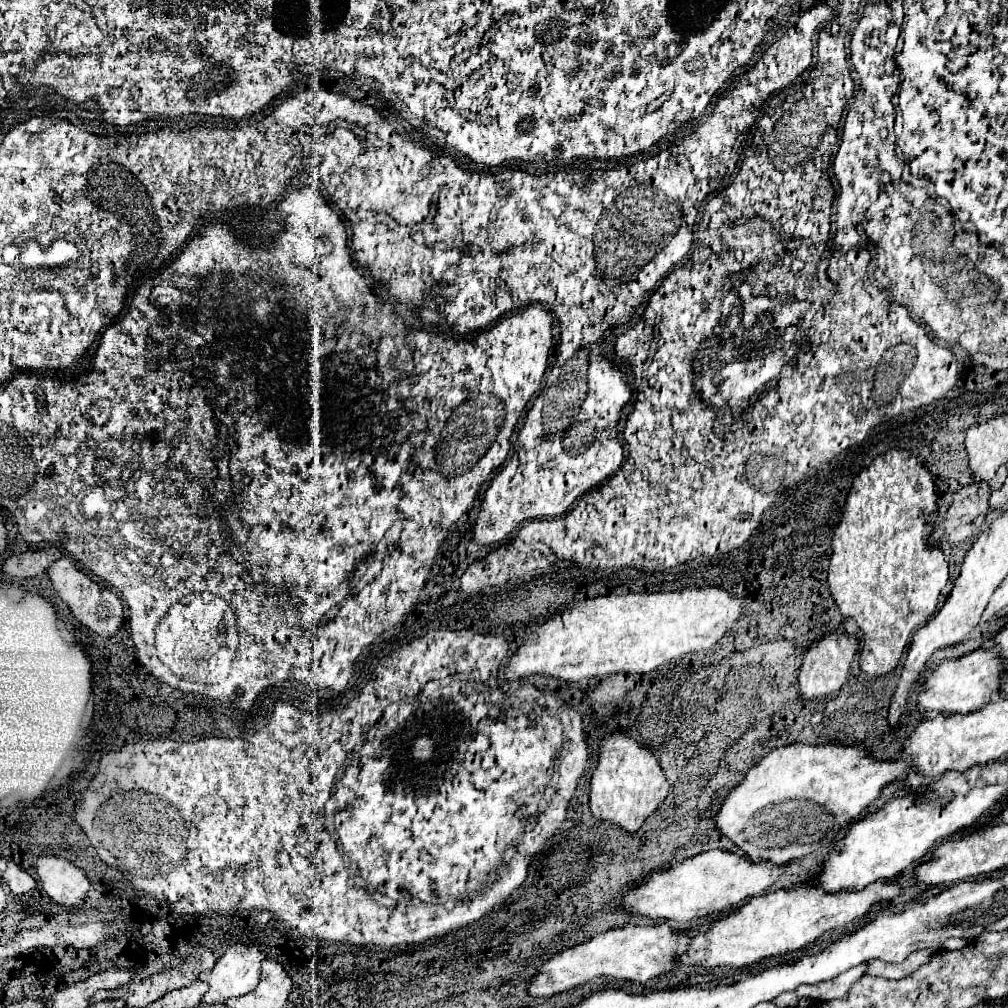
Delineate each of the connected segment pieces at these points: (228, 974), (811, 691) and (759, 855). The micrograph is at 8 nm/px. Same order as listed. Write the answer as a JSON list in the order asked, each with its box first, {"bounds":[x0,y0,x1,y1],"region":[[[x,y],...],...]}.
[{"bounds":[199,944,265,1004],"region":[[[235,944],[217,962],[211,972],[203,972],[199,978],[209,984],[203,996],[205,1004],[227,1002],[233,996],[247,994],[257,988],[261,976],[261,962],[265,954],[257,946]]]},{"bounds":[799,630,859,700],"region":[[[833,630],[827,636],[815,640],[803,654],[803,662],[801,662],[801,670],[799,670],[801,696],[807,700],[813,700],[813,698],[837,694],[849,676],[849,668],[851,668],[853,656],[857,652],[857,646],[859,646],[857,636],[849,634],[847,630]]]},{"bounds":[713,744,903,864],"region":[[[791,744],[773,748],[745,774],[745,778],[735,788],[729,790],[717,814],[713,816],[713,826],[723,836],[733,840],[733,844],[739,846],[753,862],[767,860],[775,864],[789,864],[817,850],[827,850],[827,842],[833,842],[839,836],[843,822],[849,822],[869,806],[875,806],[879,792],[891,782],[899,780],[903,772],[903,760],[879,762],[855,746]]]}]

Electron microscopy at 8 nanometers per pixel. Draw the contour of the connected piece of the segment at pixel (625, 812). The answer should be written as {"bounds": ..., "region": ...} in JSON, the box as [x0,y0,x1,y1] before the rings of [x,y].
{"bounds":[589,730,669,834],"region":[[[613,730],[601,740],[599,764],[591,776],[589,796],[593,816],[617,822],[633,834],[643,826],[645,818],[651,816],[665,802],[665,798],[669,796],[669,784],[661,762],[653,756],[653,752],[649,752],[649,748],[645,748],[625,732]]]}

